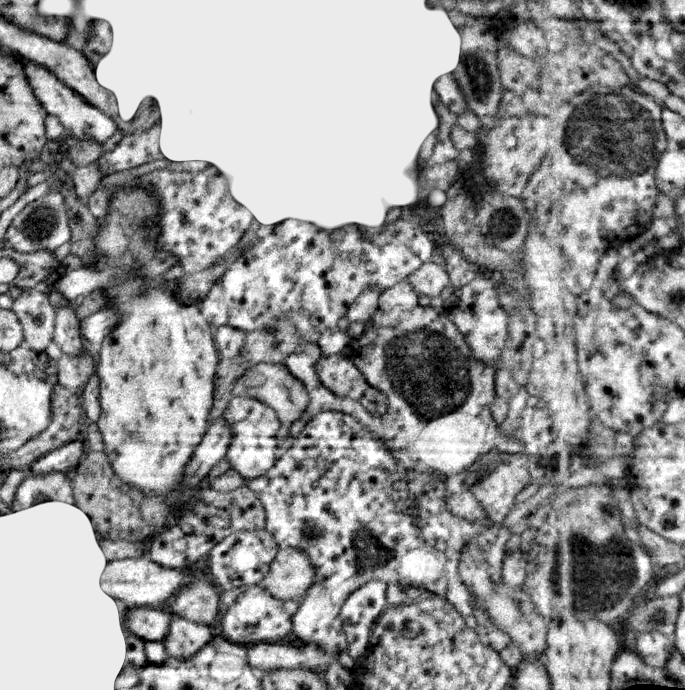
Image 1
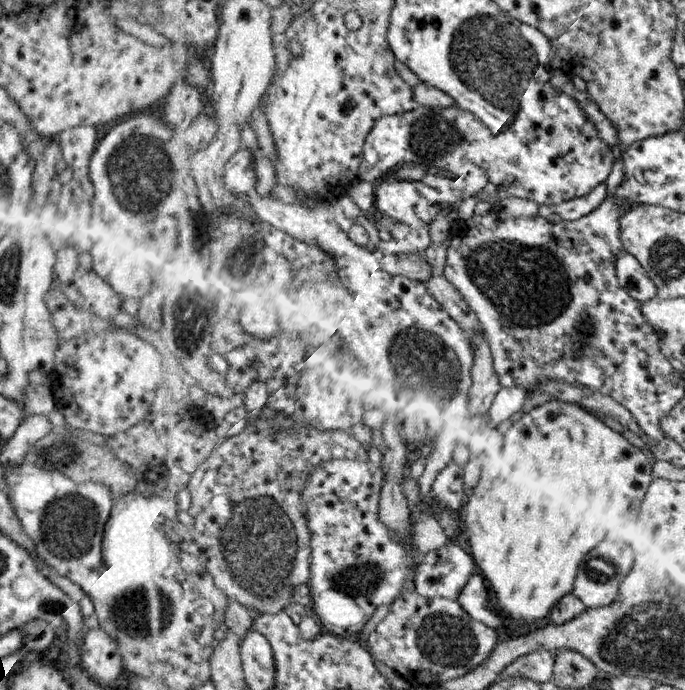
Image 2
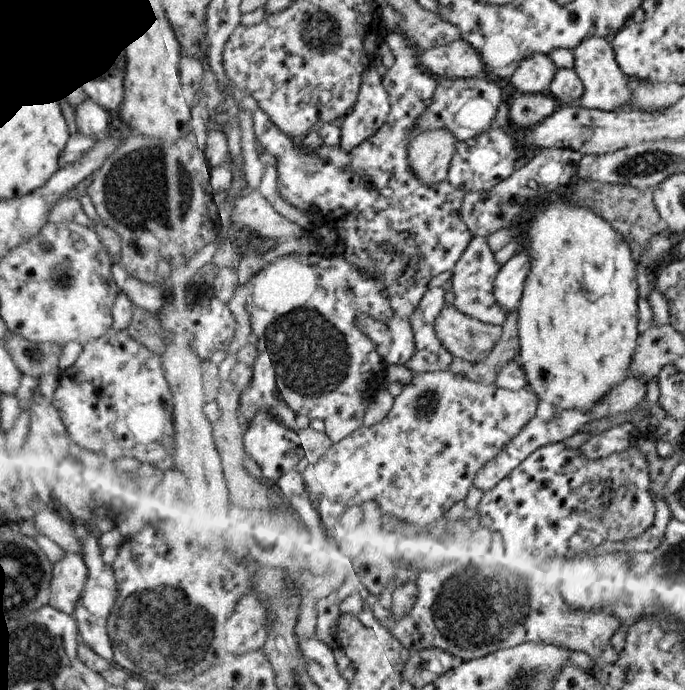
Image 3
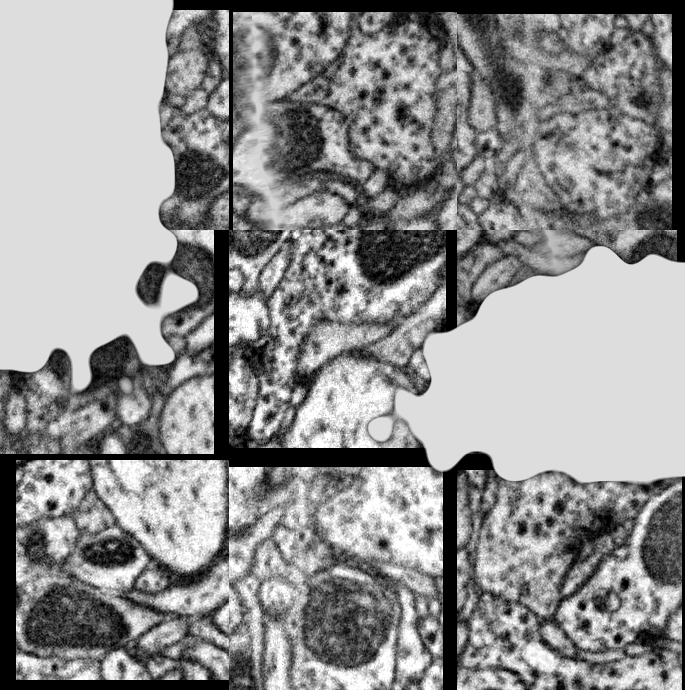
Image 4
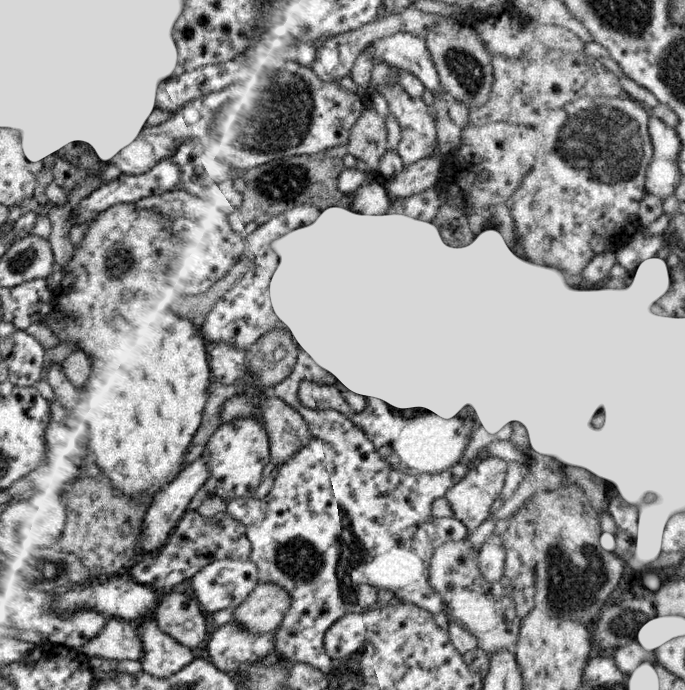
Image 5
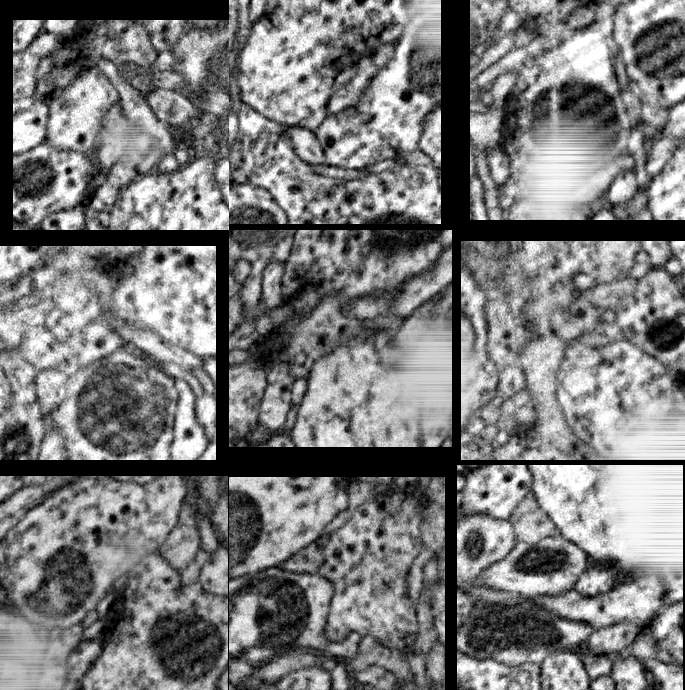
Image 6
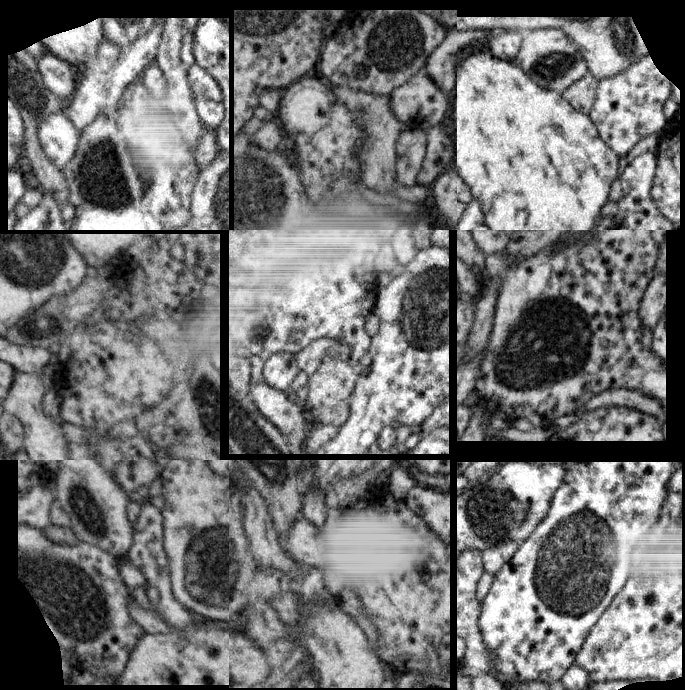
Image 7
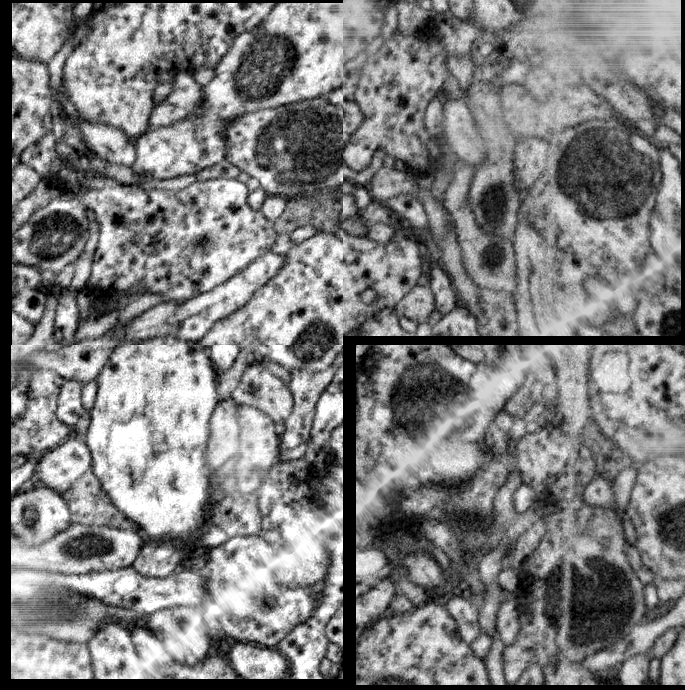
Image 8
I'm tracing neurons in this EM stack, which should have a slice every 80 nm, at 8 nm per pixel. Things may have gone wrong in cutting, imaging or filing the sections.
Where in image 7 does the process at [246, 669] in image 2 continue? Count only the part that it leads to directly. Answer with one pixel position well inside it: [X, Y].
[211, 108]

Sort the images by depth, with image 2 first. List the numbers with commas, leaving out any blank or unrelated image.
2, 7, 4, 6, 8, 3, 1, 5

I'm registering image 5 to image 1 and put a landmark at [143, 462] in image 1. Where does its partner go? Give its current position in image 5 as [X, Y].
[132, 485]

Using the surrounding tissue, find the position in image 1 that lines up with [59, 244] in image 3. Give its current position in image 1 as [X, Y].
[681, 519]

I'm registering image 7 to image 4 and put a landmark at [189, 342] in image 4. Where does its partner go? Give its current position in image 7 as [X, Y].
[14, 207]

